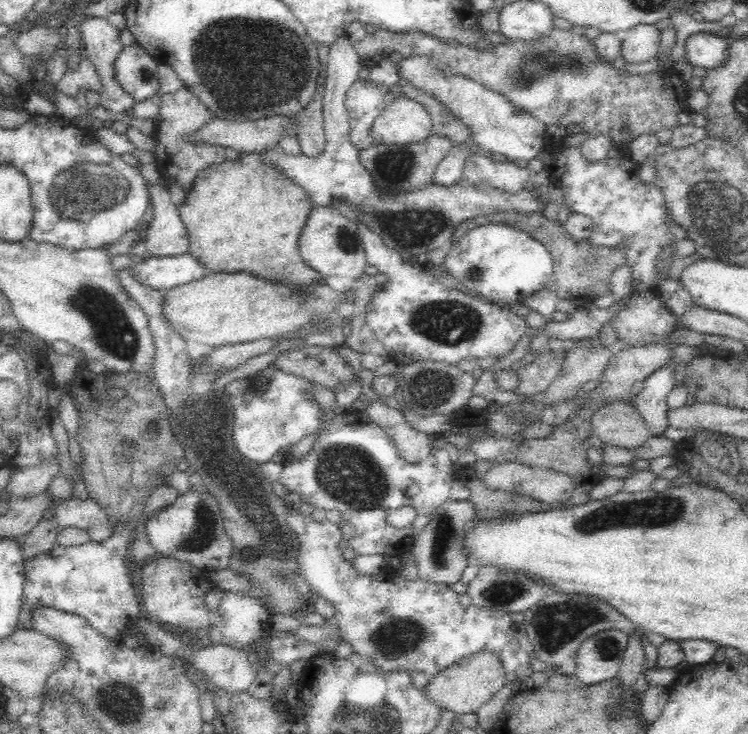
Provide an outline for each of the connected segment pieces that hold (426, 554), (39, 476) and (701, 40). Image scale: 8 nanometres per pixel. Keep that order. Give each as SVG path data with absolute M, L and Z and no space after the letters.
M448 500L442 506L438 506L430 518L430 522L424 526L424 530L414 538L412 552L418 556L418 578L436 582L436 584L456 584L462 576L462 570L468 564L468 556L464 556L462 544L464 544L464 534L466 526L476 518L474 514L474 504L464 500Z
M46 460L38 466L30 466L30 468L16 468L14 474L10 476L8 484L4 486L4 494L8 498L30 498L30 496L38 496L40 492L48 490L50 482L54 480L54 476L58 474L60 464L58 460Z
M696 32L686 40L686 62L694 68L712 70L728 60L728 38Z

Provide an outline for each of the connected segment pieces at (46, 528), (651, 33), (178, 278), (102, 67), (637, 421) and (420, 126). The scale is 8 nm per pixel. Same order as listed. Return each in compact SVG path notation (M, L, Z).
M46 518L40 520L30 534L22 538L22 554L26 560L50 552L58 546L58 536L60 536L62 526L56 522L56 518Z
M640 24L626 32L620 42L620 58L624 58L628 64L644 64L656 58L660 48L660 32L654 24Z
M190 252L182 256L152 256L150 260L132 266L132 270L138 282L144 282L144 286L160 290L162 294L210 274Z
M86 16L86 18L80 18L80 36L82 36L82 42L86 44L86 52L88 52L88 60L96 66L96 72L100 74L102 78L102 94L100 94L100 106L106 108L106 110L112 110L112 112L122 112L126 114L136 102L134 98L130 98L130 94L124 92L124 88L116 82L114 78L114 60L120 56L120 52L124 50L120 46L120 30L114 28L114 24L108 22L108 18L98 18L98 16Z
M612 402L598 408L592 414L592 428L594 436L598 436L606 446L626 450L638 448L648 438L652 438L652 432L638 414L638 408L624 402Z
M412 98L394 100L370 126L372 144L418 144L434 134L430 112Z

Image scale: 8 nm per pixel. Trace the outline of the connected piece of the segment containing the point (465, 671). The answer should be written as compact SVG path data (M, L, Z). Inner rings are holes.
M476 652L474 656L458 660L450 668L432 676L430 682L424 686L424 692L430 698L430 702L436 704L440 710L450 710L456 716L462 716L462 714L476 714L482 704L486 704L492 696L496 696L504 688L504 684L506 684L506 672L502 670L498 654Z

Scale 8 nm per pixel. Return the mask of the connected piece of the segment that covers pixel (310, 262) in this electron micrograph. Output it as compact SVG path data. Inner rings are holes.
M314 206L314 210L310 212L310 218L300 234L298 240L298 248L300 248L300 256L302 262L320 274L320 278L326 280L326 284L334 290L334 292L350 292L352 282L358 276L364 276L364 268L368 266L366 262L366 250L364 250L364 242L362 236L358 234L358 224L348 220L346 216L342 216L336 208L324 208L324 206Z

